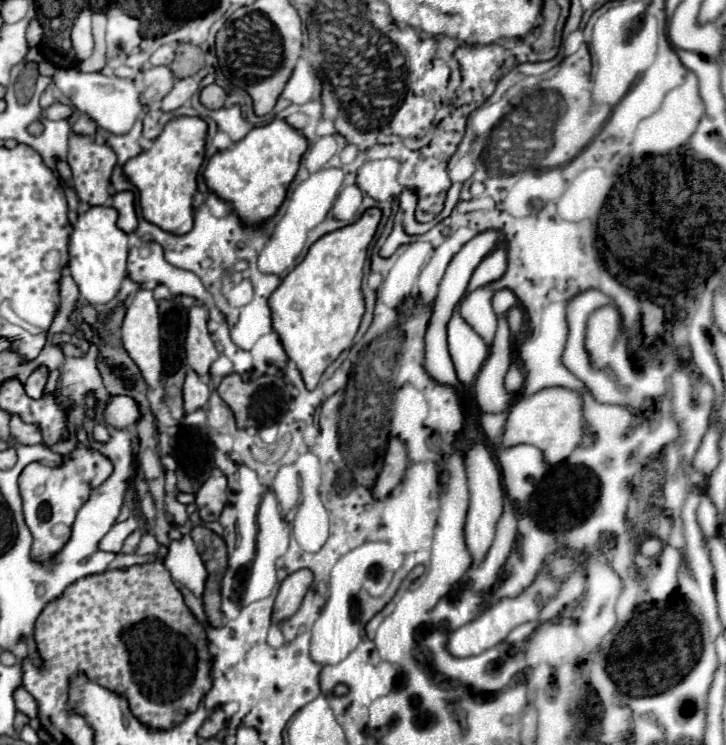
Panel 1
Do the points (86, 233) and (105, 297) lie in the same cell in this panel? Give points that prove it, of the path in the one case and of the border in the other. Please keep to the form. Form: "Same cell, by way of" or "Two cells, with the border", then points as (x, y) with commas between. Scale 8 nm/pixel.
Same cell, by way of (108, 265), (107, 295)

